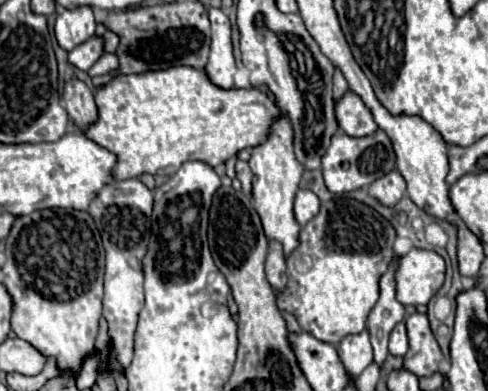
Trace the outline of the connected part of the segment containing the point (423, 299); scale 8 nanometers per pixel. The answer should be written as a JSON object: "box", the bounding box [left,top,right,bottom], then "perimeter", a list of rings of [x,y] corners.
{"box":[396,248,444,306],"perimeter":[[[412,248],[398,258],[396,300],[404,306],[428,304],[444,284],[444,258],[434,250]]]}

